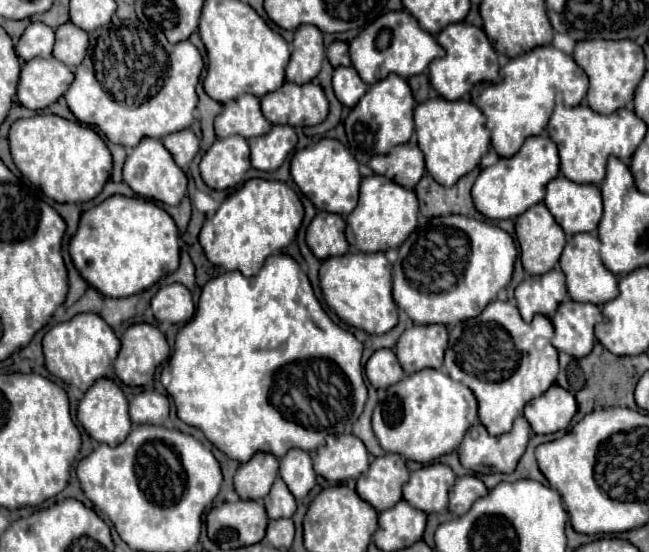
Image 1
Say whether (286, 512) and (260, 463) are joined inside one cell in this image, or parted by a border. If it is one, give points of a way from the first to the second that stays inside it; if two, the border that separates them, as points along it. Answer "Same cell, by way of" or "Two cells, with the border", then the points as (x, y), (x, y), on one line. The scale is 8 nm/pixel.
Two cells, with the border (262, 501), (262, 499), (265, 498), (267, 494), (269, 494), (271, 488), (273, 487), (273, 484), (275, 483), (275, 480), (278, 477)

